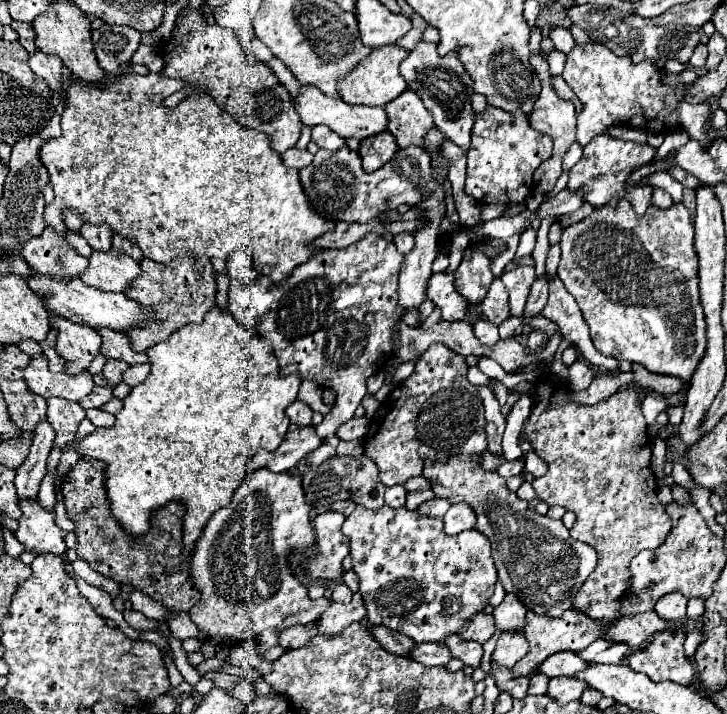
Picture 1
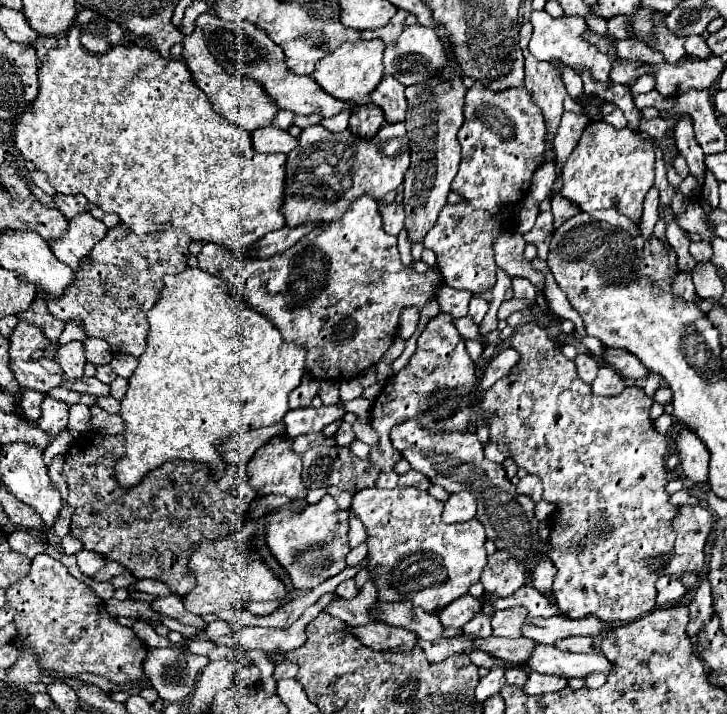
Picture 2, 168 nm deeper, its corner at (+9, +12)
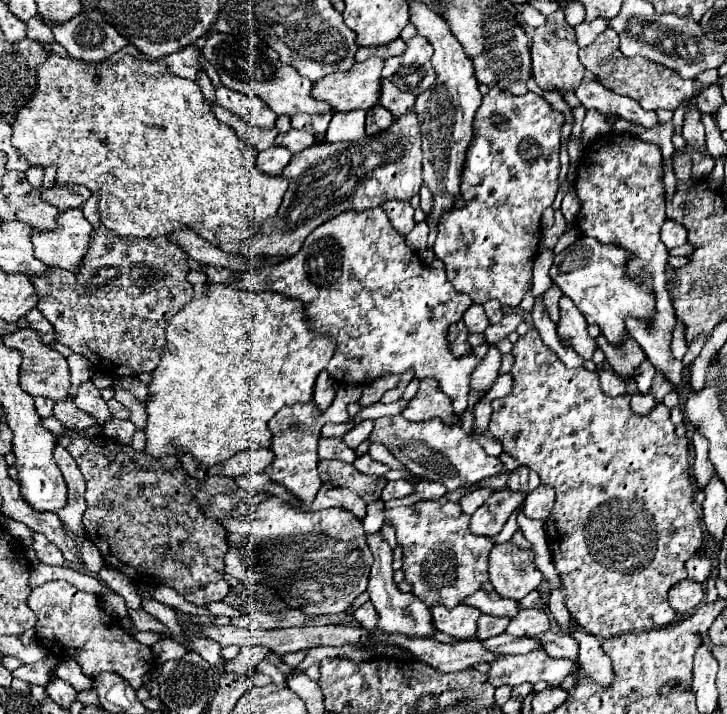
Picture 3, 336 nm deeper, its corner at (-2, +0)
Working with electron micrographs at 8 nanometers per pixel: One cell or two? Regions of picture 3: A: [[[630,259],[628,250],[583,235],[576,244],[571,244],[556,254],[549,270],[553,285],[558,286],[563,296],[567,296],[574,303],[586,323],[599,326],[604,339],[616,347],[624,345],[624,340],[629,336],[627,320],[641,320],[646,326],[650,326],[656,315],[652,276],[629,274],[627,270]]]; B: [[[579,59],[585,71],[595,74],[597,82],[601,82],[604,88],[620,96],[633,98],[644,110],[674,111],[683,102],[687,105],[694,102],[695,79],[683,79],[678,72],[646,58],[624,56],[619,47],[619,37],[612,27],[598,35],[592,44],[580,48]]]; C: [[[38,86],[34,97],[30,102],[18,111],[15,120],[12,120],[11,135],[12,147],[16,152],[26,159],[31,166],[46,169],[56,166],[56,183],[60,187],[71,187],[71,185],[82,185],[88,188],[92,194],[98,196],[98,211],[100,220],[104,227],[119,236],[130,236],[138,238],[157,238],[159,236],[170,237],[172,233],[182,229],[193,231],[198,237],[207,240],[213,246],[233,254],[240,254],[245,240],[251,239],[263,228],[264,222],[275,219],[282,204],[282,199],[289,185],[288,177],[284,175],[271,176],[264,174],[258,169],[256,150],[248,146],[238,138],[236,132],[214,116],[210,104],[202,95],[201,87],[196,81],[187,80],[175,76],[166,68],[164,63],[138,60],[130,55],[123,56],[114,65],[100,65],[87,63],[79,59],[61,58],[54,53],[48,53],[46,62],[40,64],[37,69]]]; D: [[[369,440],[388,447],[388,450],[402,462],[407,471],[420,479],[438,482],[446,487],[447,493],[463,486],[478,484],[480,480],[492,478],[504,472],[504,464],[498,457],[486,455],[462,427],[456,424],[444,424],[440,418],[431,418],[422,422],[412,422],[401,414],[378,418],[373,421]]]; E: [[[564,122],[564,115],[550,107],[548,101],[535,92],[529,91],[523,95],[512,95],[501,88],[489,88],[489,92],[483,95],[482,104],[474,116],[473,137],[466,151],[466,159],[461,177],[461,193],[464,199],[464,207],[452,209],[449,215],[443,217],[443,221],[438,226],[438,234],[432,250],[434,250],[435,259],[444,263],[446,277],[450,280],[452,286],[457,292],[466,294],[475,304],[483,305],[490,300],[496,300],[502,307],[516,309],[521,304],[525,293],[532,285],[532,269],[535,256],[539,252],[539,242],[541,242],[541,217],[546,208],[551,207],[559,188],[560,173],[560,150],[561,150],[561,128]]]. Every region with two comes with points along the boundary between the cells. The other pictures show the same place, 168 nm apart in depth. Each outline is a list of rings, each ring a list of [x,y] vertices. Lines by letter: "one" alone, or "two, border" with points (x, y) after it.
A: one
B: one
C: one
D: one
E: one

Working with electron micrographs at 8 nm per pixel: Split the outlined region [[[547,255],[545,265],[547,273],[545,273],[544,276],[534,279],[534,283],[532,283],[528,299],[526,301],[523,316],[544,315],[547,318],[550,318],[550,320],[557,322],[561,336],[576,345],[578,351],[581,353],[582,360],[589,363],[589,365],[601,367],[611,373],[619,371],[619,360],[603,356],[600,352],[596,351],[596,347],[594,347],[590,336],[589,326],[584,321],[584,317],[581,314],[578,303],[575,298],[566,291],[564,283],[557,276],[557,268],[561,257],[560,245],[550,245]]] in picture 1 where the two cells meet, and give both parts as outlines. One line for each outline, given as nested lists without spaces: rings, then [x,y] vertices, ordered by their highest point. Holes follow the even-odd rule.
[[[550,245],[549,252],[547,255],[548,256],[546,259],[545,266],[547,273],[549,273],[551,277],[549,284],[549,297],[546,303],[546,307],[542,309],[541,315],[544,315],[547,318],[550,318],[550,320],[557,322],[561,336],[564,339],[566,338],[566,340],[570,341],[572,344],[576,345],[578,351],[580,351],[581,353],[582,360],[589,363],[589,365],[593,365],[594,367],[601,367],[611,373],[619,371],[619,360],[603,356],[600,352],[596,351],[596,347],[594,347],[590,336],[589,326],[584,321],[584,317],[581,314],[581,310],[578,306],[578,303],[576,302],[575,298],[569,292],[566,291],[566,288],[564,288],[564,283],[557,276],[557,268],[561,257],[560,245]]]
[[[545,273],[544,276],[534,279],[526,301],[524,317],[541,315],[549,297],[550,277],[549,273]]]

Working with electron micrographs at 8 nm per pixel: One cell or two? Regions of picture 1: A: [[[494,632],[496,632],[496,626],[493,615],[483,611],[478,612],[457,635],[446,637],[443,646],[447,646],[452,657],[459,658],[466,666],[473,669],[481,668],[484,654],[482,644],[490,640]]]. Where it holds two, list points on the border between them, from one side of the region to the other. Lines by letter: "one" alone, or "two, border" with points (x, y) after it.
A: two, border (456, 635), (463, 639), (471, 639), (481, 645)

